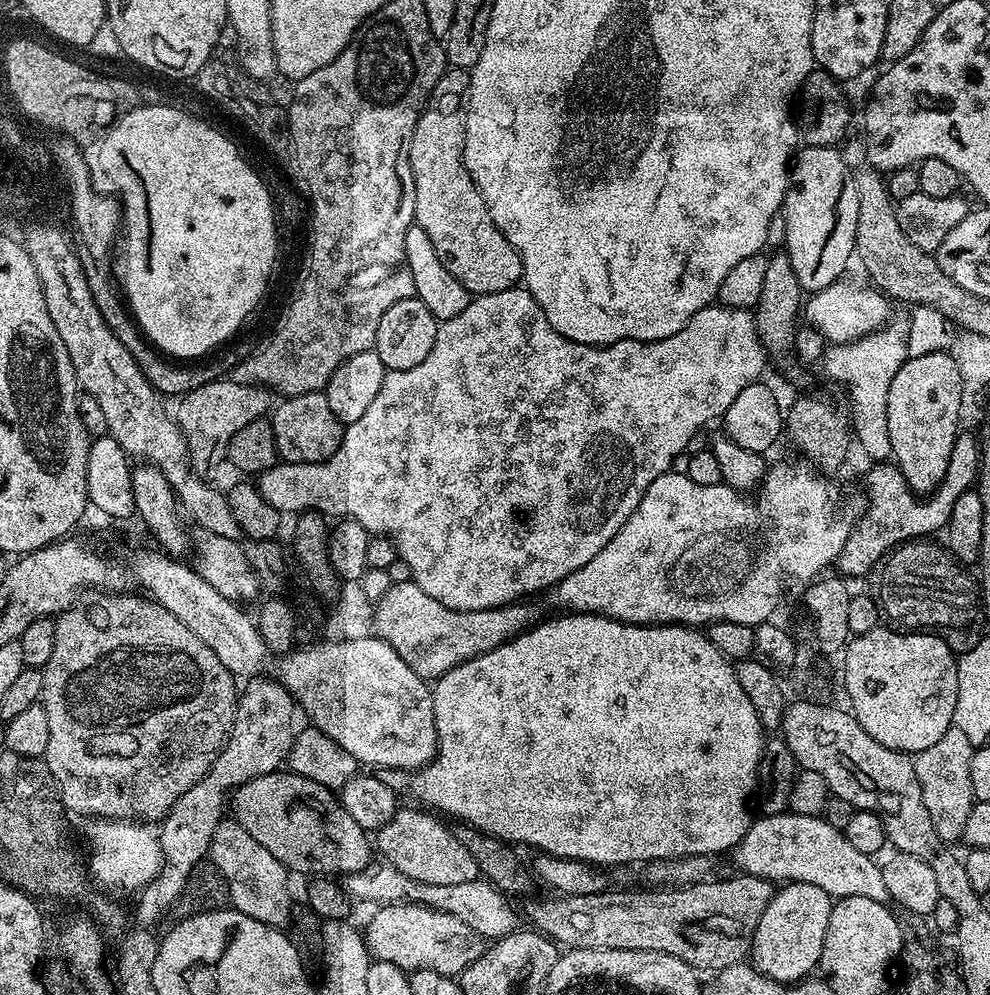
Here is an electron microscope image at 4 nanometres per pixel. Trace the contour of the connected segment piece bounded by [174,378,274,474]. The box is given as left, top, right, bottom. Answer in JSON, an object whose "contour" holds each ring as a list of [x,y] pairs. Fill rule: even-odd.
{"contour":[[[221,378],[212,380],[206,386],[198,386],[198,390],[190,390],[185,396],[179,397],[177,404],[180,405],[176,412],[174,408],[174,419],[188,444],[188,459],[192,462],[192,471],[208,474],[211,468],[225,463],[230,438],[234,438],[238,429],[250,426],[250,422],[269,415],[274,396],[269,389],[259,384],[240,384],[231,378]]]}

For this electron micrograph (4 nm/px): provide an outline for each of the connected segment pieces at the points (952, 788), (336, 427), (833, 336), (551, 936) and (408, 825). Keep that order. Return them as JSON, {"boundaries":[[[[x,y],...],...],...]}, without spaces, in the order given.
{"boundaries":[[[[953,726],[942,734],[942,738],[938,738],[938,742],[934,742],[934,746],[926,746],[926,750],[914,756],[922,802],[926,802],[926,810],[930,814],[930,822],[934,822],[938,838],[945,842],[959,841],[964,835],[966,818],[970,818],[974,803],[970,786],[970,758],[973,751],[970,738]]],[[[323,391],[307,392],[281,399],[275,405],[270,419],[279,459],[290,464],[322,462],[330,458],[334,450],[338,450],[344,437],[345,425],[341,424],[334,410],[330,410],[330,402]]],[[[837,282],[821,292],[811,293],[802,308],[803,319],[808,319],[805,320],[807,327],[818,330],[829,345],[860,340],[872,332],[880,331],[890,319],[890,300],[884,293],[872,286],[863,288],[860,284],[844,283]]],[[[735,874],[729,880],[709,879],[707,882],[688,884],[684,887],[669,887],[667,890],[656,890],[660,892],[615,892],[609,890],[607,892],[599,892],[598,894],[586,894],[585,896],[561,896],[557,895],[556,900],[532,900],[525,906],[524,912],[528,915],[528,920],[533,929],[547,936],[549,940],[555,940],[557,945],[563,946],[565,949],[573,948],[609,948],[610,950],[646,950],[647,952],[661,952],[662,954],[670,954],[674,958],[682,958],[682,962],[686,962],[697,970],[703,968],[716,968],[715,970],[723,970],[729,968],[731,964],[741,963],[751,953],[752,939],[754,938],[754,930],[758,926],[758,922],[762,918],[762,914],[766,910],[766,906],[772,901],[774,884],[771,880],[764,880],[762,877],[750,876],[745,874]]],[[[401,807],[394,819],[386,822],[386,826],[382,826],[375,833],[374,844],[379,855],[381,852],[384,855],[381,857],[398,870],[402,870],[406,878],[430,886],[458,886],[458,882],[477,879],[480,876],[478,862],[474,860],[474,854],[470,854],[470,850],[462,846],[459,835],[455,831],[451,832],[444,825],[447,823],[431,811],[411,807]]]]}

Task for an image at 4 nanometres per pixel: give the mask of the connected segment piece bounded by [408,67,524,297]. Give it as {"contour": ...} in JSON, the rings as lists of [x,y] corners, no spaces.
{"contour":[[[449,67],[438,78],[436,91],[432,93],[418,122],[414,126],[414,138],[410,138],[408,161],[414,174],[414,214],[415,227],[426,230],[430,242],[434,246],[434,254],[438,254],[442,266],[462,282],[462,286],[473,297],[486,294],[498,294],[502,290],[510,290],[521,283],[524,264],[520,255],[510,246],[510,242],[494,226],[487,206],[484,205],[478,186],[470,178],[464,165],[464,110],[465,93],[468,91],[469,73],[462,68]]]}

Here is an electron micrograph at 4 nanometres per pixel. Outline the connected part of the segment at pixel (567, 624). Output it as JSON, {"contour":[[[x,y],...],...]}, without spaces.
{"contour":[[[573,612],[571,614],[556,614],[553,620],[541,619],[532,625],[526,632],[521,632],[512,640],[507,640],[502,646],[490,650],[481,656],[470,658],[458,666],[454,666],[446,674],[442,674],[431,685],[432,701],[434,702],[434,722],[436,723],[436,756],[431,762],[422,768],[417,768],[411,773],[412,796],[417,805],[439,814],[441,817],[453,816],[461,820],[461,825],[475,828],[477,832],[485,832],[488,836],[495,836],[497,840],[516,844],[529,844],[536,848],[537,853],[549,856],[561,856],[567,860],[581,860],[593,866],[606,866],[602,864],[642,864],[659,860],[676,860],[685,856],[715,857],[715,852],[731,853],[736,845],[746,835],[747,830],[754,821],[754,813],[748,803],[753,803],[754,793],[758,788],[758,773],[760,770],[760,755],[764,749],[766,739],[765,729],[760,726],[760,715],[754,710],[750,698],[746,698],[746,690],[736,677],[736,670],[733,661],[727,660],[714,646],[714,642],[708,640],[703,631],[692,626],[683,624],[661,624],[653,626],[650,624],[623,624],[620,620],[611,620],[609,616],[597,616],[594,612]]]}

